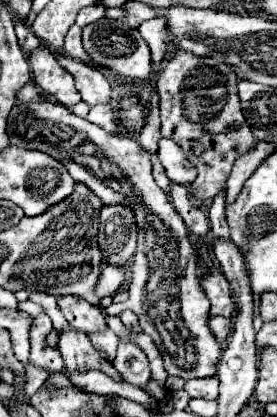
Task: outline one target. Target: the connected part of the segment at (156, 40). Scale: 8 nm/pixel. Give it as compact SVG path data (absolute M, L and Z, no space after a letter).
M157 16L153 20L147 20L139 26L139 32L141 36L149 42L149 48L151 48L152 63L155 72L161 70L161 60L165 56L165 50L167 50L167 28L165 28L165 18Z

